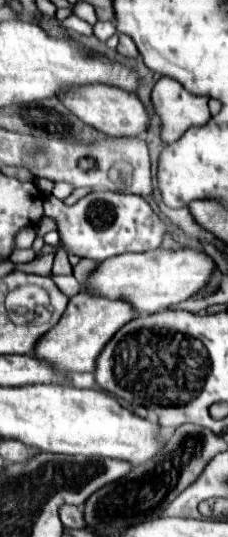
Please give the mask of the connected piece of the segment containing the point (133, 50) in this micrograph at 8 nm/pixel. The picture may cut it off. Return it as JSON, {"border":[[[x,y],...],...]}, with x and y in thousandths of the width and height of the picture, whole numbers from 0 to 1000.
{"border":[[[522,63],[522,86],[513,86],[513,97],[557,104],[557,108],[601,108],[610,104],[610,93],[592,86],[592,78],[557,67],[557,63]]]}

